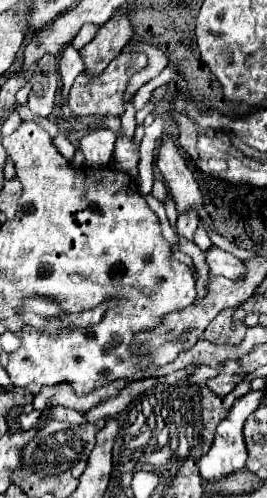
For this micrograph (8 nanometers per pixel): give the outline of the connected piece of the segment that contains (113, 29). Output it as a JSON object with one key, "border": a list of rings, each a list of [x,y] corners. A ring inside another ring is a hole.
{"border":[[[114,16],[102,24],[96,38],[80,50],[86,74],[90,78],[102,74],[110,60],[122,52],[132,34],[132,24],[126,16]]]}

